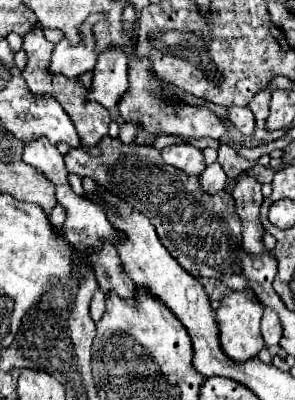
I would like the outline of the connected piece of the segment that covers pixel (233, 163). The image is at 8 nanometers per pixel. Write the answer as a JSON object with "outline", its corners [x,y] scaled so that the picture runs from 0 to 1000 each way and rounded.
{"outline":[[[746,358],[746,368],[739,368],[739,408],[753,413],[753,423],[766,428],[766,438],[780,448],[793,448],[820,423],[851,423],[868,410],[905,415],[915,400],[919,393],[912,388],[892,388],[868,403],[834,403],[834,398],[820,398],[820,393],[800,388],[793,368],[780,368],[766,358]]]}

